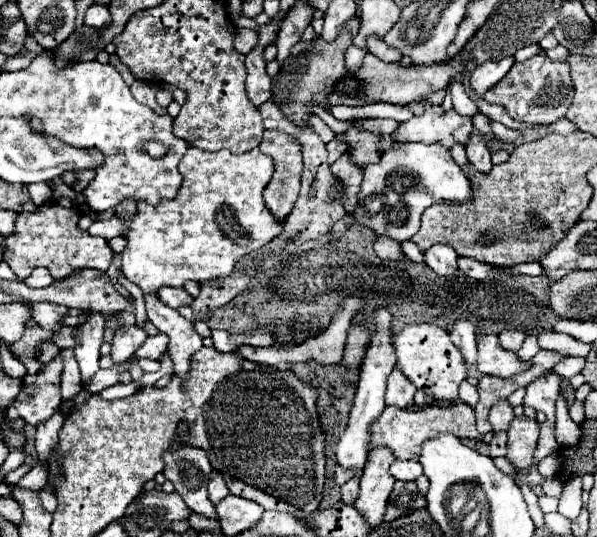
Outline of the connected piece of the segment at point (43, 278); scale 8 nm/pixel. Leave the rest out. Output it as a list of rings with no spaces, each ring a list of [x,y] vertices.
[[[42,267],[34,269],[32,275],[24,279],[24,283],[26,283],[28,287],[36,287],[36,289],[38,289],[38,287],[48,287],[52,281],[54,281],[54,279],[52,279],[52,275],[48,273],[48,269],[42,269]]]

